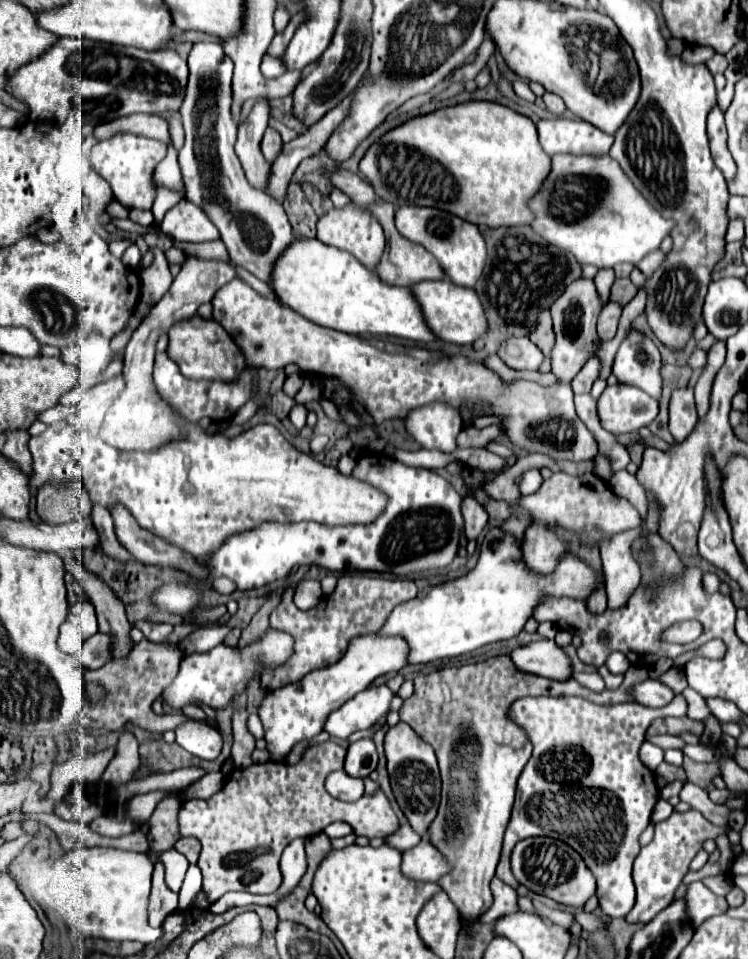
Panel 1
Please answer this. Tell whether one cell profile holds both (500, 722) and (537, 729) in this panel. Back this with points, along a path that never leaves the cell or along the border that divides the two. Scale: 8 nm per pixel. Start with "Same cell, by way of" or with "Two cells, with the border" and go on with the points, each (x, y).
Two cells, with the border (524, 767), (531, 758), (533, 744), (524, 727), (521, 727), (511, 717), (510, 708), (512, 704), (515, 704), (516, 700), (525, 697), (560, 697)

